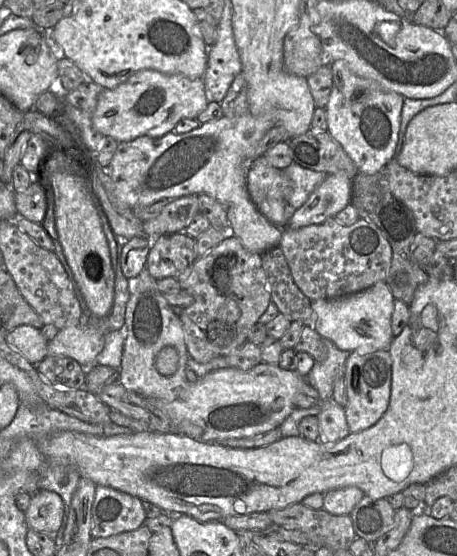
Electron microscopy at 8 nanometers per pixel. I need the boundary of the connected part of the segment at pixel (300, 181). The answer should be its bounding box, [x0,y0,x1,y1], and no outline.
[283,162,328,209]

